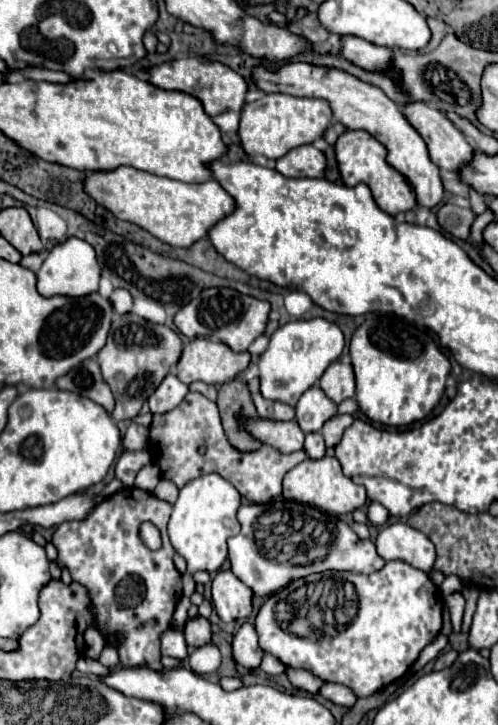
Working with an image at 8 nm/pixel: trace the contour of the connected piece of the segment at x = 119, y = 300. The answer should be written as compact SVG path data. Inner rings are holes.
M115 289L109 299L113 303L115 313L129 313L131 307L133 307L133 297L127 289Z

